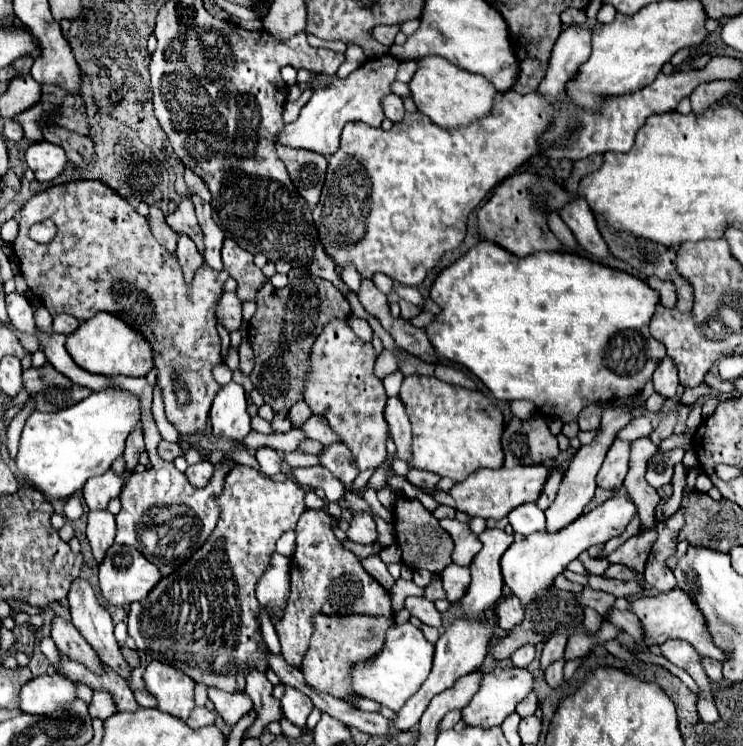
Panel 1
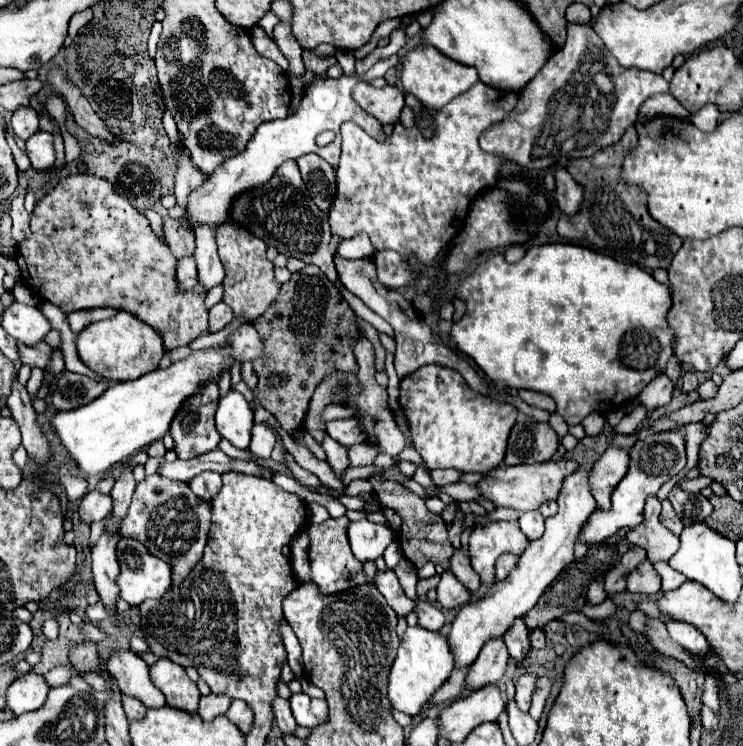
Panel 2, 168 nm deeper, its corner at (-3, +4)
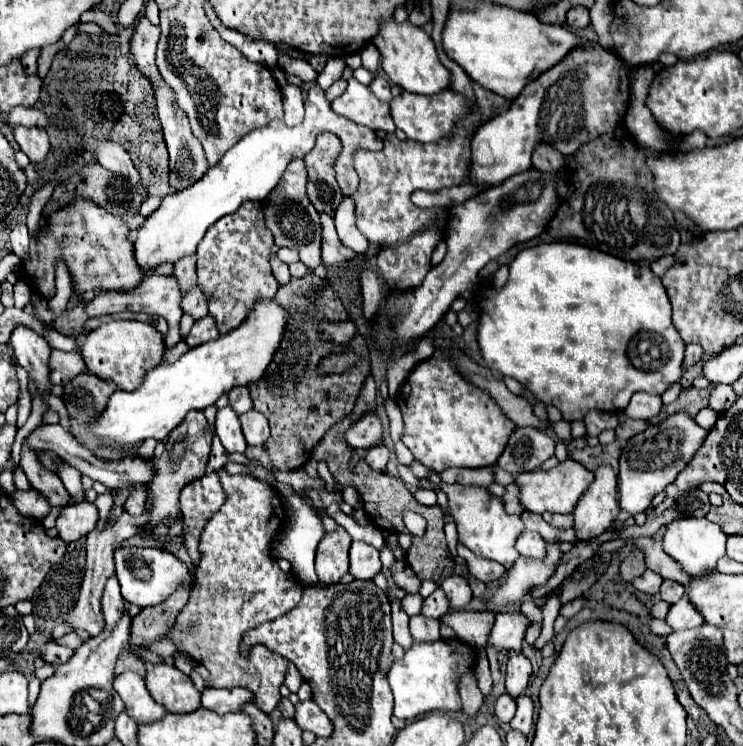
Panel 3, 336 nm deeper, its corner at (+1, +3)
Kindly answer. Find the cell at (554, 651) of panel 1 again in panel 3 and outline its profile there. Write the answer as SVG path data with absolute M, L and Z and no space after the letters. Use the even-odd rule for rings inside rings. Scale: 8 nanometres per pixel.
M502 694L496 700L496 716L502 722L510 722L514 718L514 714L516 714L516 700L510 694Z

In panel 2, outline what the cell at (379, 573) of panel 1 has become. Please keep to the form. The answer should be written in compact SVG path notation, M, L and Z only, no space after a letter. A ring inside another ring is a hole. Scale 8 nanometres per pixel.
M378 571L374 585L380 589L380 593L386 597L388 605L396 611L398 617L406 617L410 611L414 611L414 601L406 597L406 593L402 591L402 587L392 571L386 571L386 573Z

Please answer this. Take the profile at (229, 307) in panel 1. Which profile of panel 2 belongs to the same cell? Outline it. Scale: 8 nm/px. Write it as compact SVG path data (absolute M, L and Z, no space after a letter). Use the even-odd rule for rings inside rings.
M222 301L216 303L216 305L210 309L208 315L210 315L210 317L208 317L208 327L210 327L208 331L210 331L210 333L216 333L216 331L224 329L224 327L234 319L232 309L230 309L228 305L224 305Z

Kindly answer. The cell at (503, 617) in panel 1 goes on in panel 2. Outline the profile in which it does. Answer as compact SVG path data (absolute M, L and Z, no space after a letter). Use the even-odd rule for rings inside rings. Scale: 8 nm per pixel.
M524 619L514 621L514 625L504 633L504 641L512 659L526 657L526 653L530 651L530 643L528 643L528 629L526 629Z

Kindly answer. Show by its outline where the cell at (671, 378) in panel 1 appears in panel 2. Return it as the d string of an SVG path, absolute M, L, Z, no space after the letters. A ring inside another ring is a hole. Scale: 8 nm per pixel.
M660 375L656 377L654 381L650 381L648 387L644 387L638 395L638 401L642 407L646 407L648 411L654 411L658 407L664 407L670 403L670 397L672 397L672 391L674 391L674 385L672 381L666 377L666 375Z

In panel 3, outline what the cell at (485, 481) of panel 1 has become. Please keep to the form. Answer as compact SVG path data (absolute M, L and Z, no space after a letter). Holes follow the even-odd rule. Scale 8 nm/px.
M566 458L564 462L560 462L558 466L550 468L550 470L532 470L532 472L522 472L516 476L514 484L518 486L518 500L522 504L522 508L526 512L532 514L542 514L542 512L560 512L560 514L568 514L574 510L578 498L582 496L582 492L588 488L588 484L592 482L594 474L590 470L586 470L580 462Z

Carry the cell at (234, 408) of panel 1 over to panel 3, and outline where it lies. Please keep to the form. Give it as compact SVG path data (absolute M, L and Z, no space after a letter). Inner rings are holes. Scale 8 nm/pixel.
M226 406L222 410L218 410L216 416L216 436L220 438L222 446L228 452L244 452L246 450L246 440L240 428L240 420L238 414L234 412L232 406Z

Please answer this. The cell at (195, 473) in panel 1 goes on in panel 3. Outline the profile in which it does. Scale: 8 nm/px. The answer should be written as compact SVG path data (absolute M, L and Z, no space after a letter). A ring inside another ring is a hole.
M216 472L186 484L180 492L180 510L186 522L184 526L186 546L188 546L188 552L192 554L194 564L200 560L200 552L198 552L200 530L204 528L204 522L216 510L220 510L222 504L224 504L224 492Z

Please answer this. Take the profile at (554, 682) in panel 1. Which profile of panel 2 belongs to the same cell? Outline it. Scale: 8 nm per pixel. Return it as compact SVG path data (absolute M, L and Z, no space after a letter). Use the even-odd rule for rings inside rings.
M540 677L540 681L536 683L536 689L534 689L534 695L532 695L532 705L530 705L530 717L532 719L540 719L542 711L544 711L544 703L546 703L546 697L550 695L550 689L552 689L552 683L548 677Z

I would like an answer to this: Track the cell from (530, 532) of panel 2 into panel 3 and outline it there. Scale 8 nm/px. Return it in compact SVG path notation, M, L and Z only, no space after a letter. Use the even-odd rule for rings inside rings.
M524 530L524 532L518 536L516 550L518 550L522 556L528 556L528 558L540 558L540 554L544 554L544 538L542 538L538 532Z

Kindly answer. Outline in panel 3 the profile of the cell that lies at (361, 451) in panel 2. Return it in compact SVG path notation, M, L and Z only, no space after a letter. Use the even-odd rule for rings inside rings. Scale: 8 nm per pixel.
M374 446L366 452L364 462L368 462L370 468L374 470L386 470L386 462L388 462L388 448L386 446Z

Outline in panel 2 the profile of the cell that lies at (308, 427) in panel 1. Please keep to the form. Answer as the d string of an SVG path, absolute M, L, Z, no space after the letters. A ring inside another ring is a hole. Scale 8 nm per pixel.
M352 417L352 419L338 419L338 421L328 421L326 423L328 435L332 439L336 439L338 443L342 443L344 447L348 445L356 445L356 443L364 443L364 429L360 429L360 423Z

